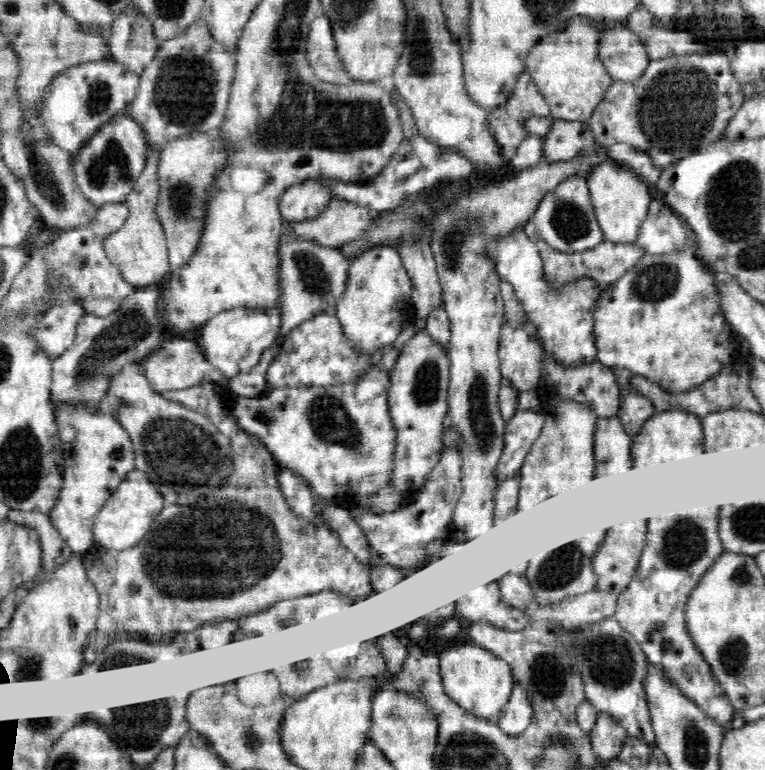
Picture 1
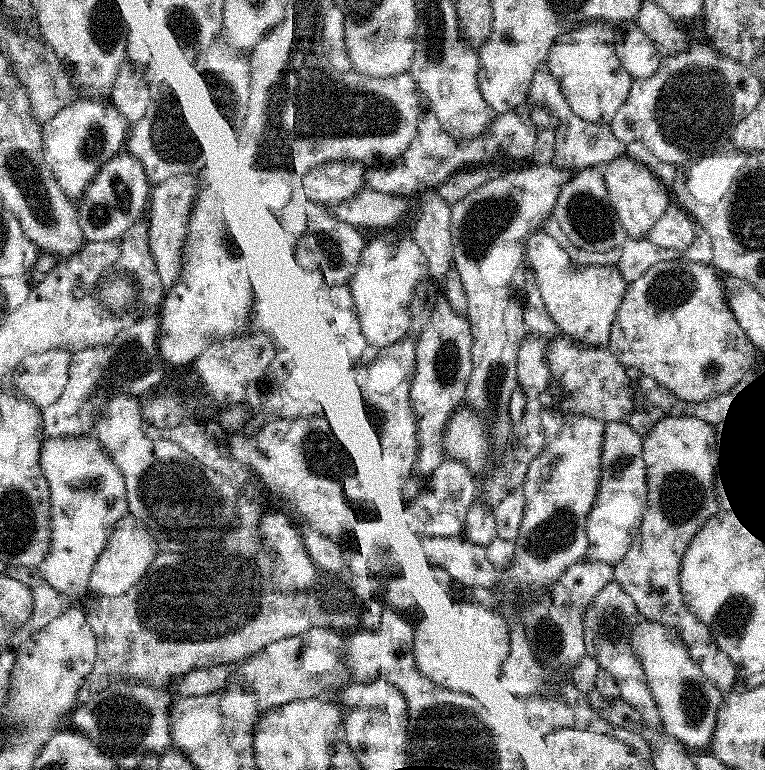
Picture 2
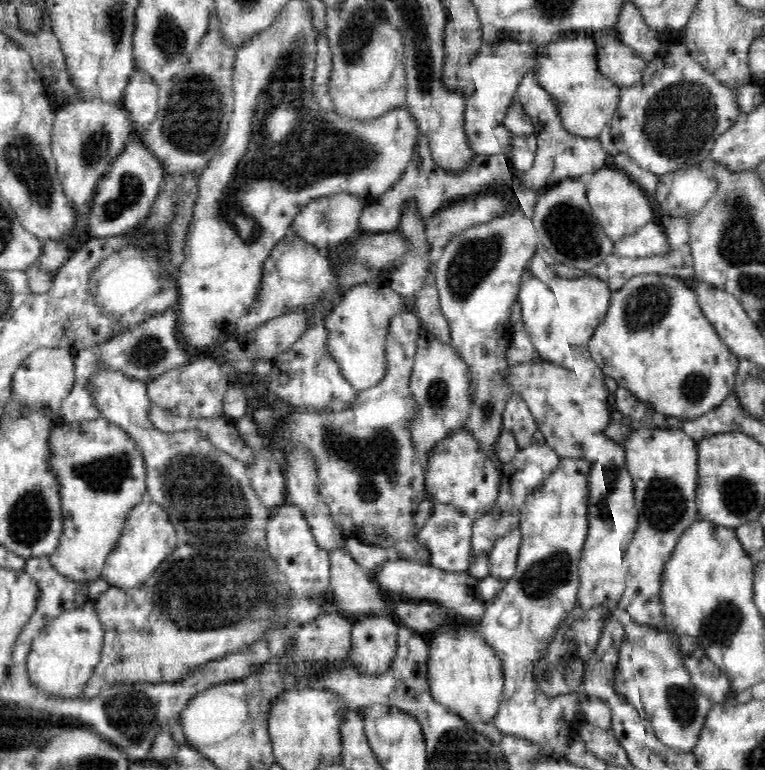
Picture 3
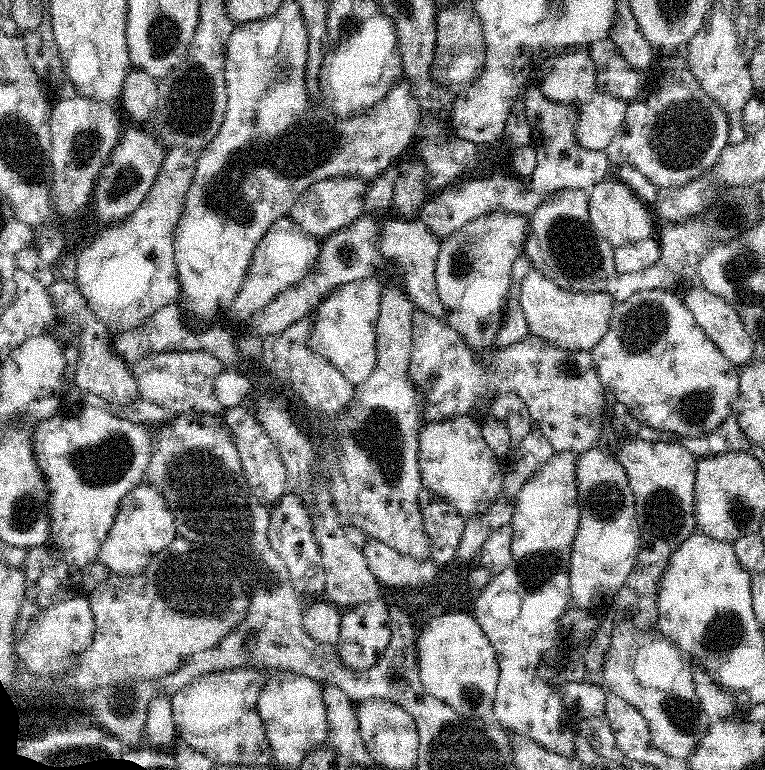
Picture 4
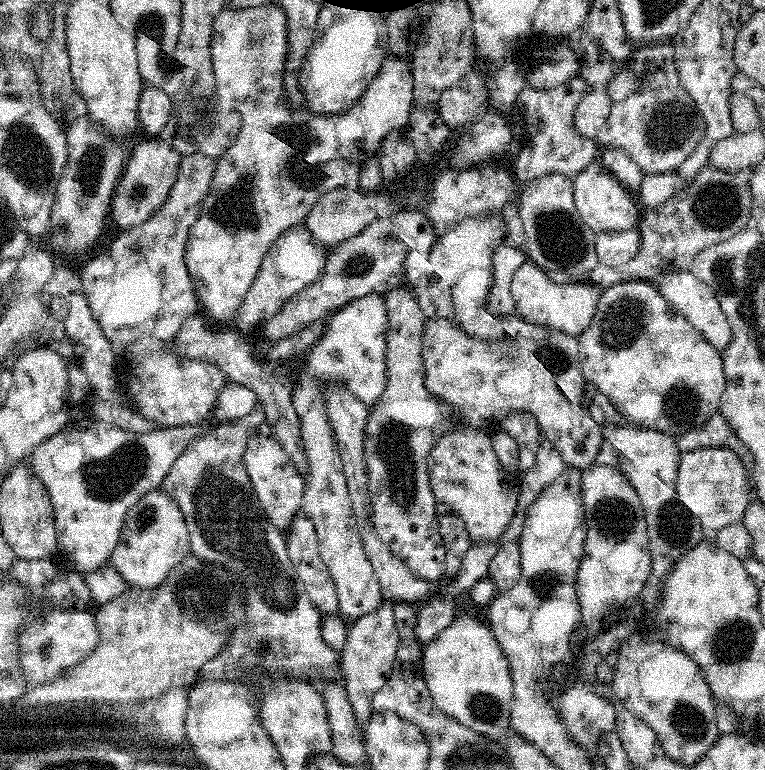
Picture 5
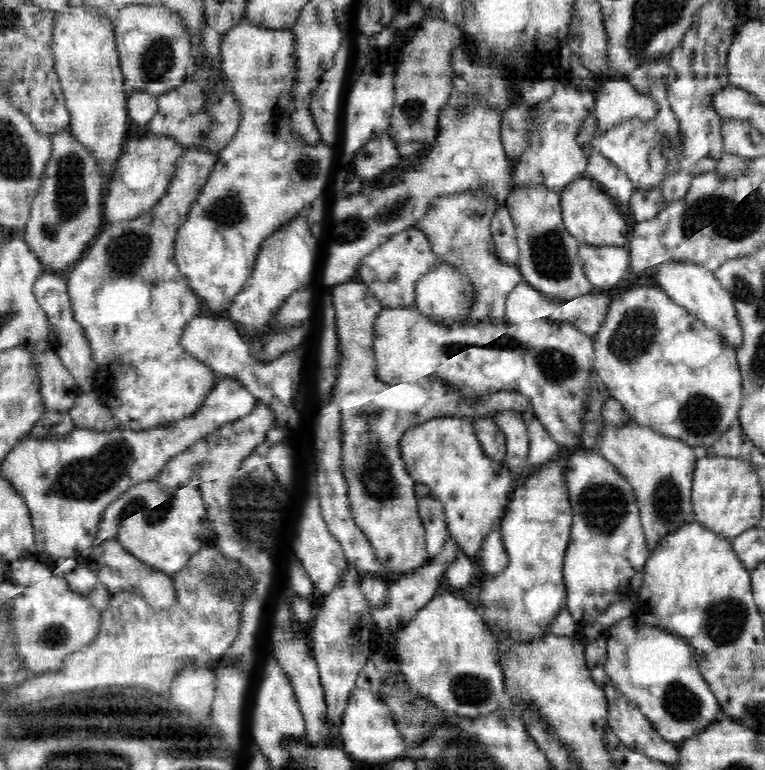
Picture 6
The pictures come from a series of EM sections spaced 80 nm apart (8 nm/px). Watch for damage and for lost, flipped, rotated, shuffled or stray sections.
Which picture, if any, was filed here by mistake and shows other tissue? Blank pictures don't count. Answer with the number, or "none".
none

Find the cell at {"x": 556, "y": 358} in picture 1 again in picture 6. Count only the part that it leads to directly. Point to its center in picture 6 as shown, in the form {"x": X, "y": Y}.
{"x": 529, "y": 311}

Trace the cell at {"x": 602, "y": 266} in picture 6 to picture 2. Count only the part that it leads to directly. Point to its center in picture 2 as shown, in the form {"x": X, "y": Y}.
{"x": 676, "y": 232}

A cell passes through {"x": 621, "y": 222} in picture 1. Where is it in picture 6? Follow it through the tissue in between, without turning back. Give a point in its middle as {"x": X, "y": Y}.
{"x": 589, "y": 216}

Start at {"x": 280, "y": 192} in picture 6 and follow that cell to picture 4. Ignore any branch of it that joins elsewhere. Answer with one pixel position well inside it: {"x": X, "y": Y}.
{"x": 272, "y": 132}

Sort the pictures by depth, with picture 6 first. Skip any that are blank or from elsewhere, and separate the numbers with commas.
6, 5, 4, 3, 2, 1

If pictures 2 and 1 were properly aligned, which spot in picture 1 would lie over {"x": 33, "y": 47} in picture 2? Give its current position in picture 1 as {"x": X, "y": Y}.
{"x": 32, "y": 8}

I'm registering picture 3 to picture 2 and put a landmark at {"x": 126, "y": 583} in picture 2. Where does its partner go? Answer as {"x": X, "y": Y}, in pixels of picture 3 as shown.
{"x": 141, "y": 572}

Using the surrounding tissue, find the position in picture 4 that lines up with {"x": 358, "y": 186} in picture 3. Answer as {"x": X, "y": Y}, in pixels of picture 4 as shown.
{"x": 355, "y": 173}

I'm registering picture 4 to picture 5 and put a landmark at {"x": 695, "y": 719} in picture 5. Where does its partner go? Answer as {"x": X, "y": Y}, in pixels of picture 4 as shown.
{"x": 683, "y": 708}

